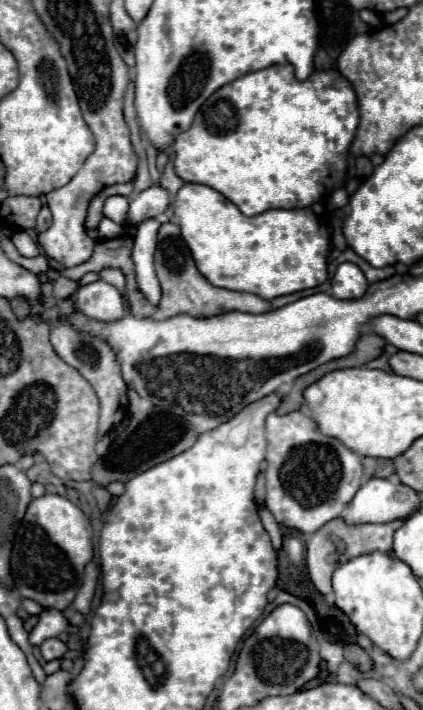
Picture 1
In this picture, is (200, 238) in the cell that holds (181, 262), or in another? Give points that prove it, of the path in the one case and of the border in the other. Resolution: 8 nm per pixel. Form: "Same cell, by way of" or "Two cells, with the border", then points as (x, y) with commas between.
Two cells, with the border (175, 221), (180, 226), (181, 236), (185, 239), (199, 272), (211, 284), (229, 290)

